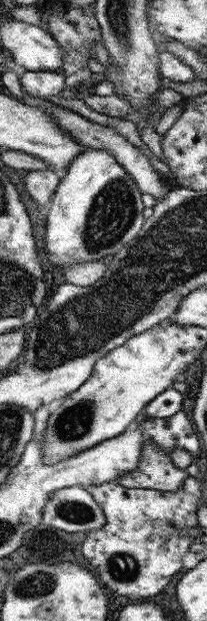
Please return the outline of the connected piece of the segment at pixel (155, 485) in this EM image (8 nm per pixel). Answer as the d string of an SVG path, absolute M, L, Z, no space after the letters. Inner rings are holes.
M153 440L143 444L143 456L137 470L131 470L119 478L122 486L147 488L162 492L176 492L184 487L188 479L184 469L178 469L168 454L163 454Z

